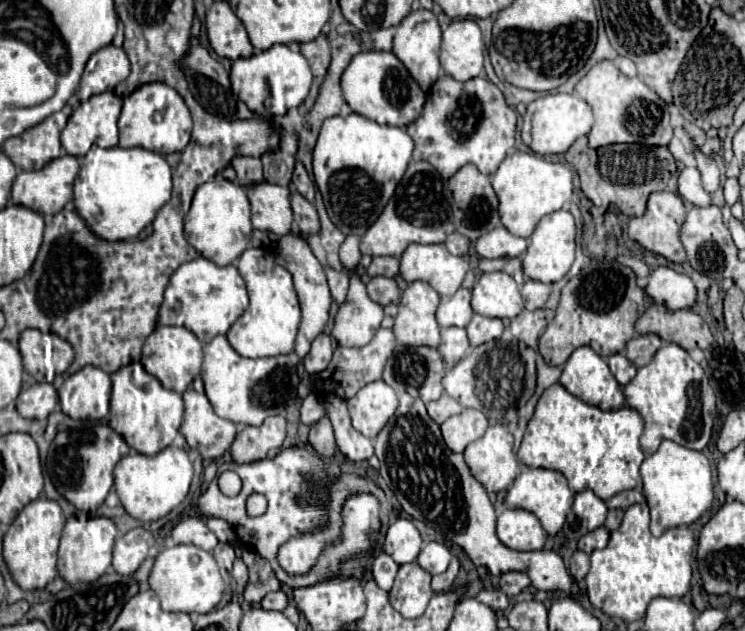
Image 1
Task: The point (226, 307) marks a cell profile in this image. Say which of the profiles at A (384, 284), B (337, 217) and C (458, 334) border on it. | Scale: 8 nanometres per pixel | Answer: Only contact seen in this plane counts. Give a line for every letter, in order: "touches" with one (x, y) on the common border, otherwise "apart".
A: apart
B: apart
C: apart

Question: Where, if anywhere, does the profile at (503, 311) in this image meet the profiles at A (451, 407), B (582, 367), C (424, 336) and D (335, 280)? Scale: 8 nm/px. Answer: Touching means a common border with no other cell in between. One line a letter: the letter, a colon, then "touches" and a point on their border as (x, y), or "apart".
A: apart
B: apart
C: apart
D: apart

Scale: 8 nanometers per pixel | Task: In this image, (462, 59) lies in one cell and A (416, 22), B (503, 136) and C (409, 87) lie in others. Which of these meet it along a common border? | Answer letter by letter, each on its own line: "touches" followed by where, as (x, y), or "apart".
A: touches (439, 51)
B: touches (455, 78)
C: apart

